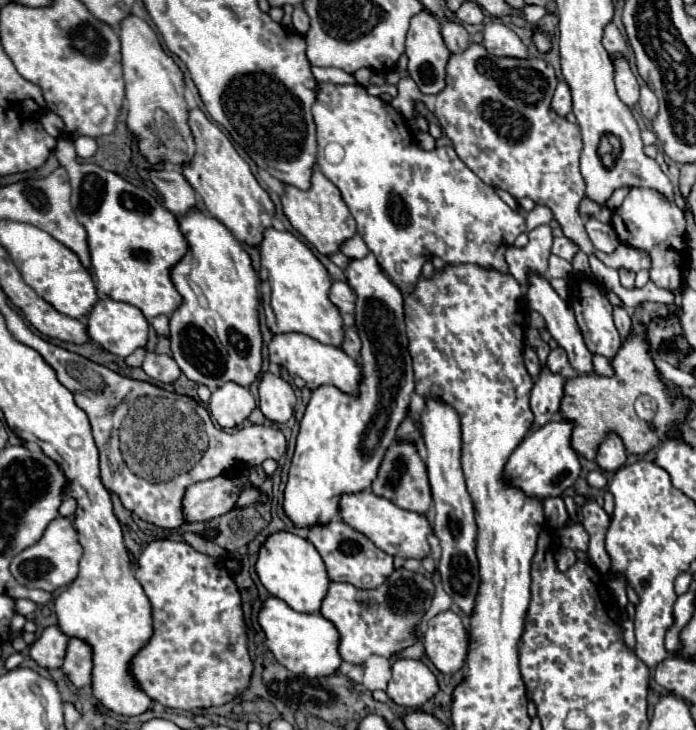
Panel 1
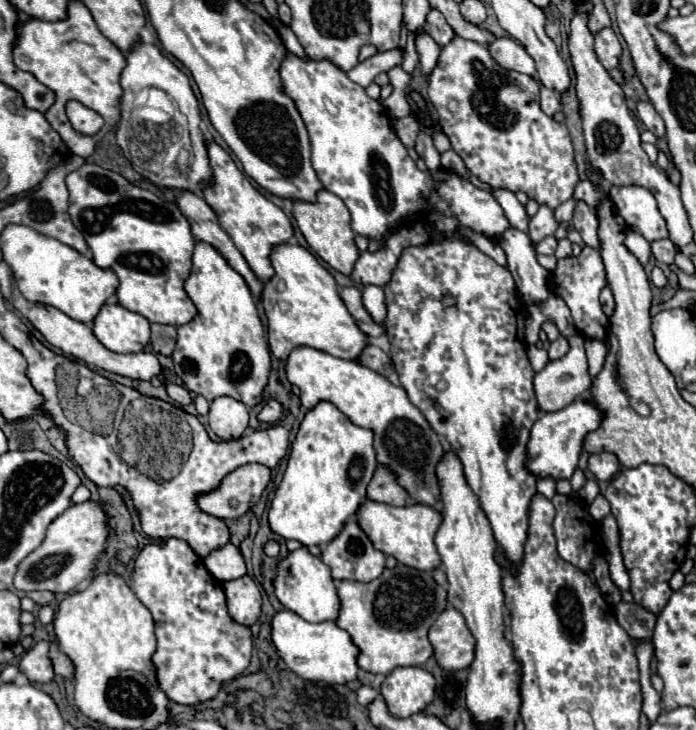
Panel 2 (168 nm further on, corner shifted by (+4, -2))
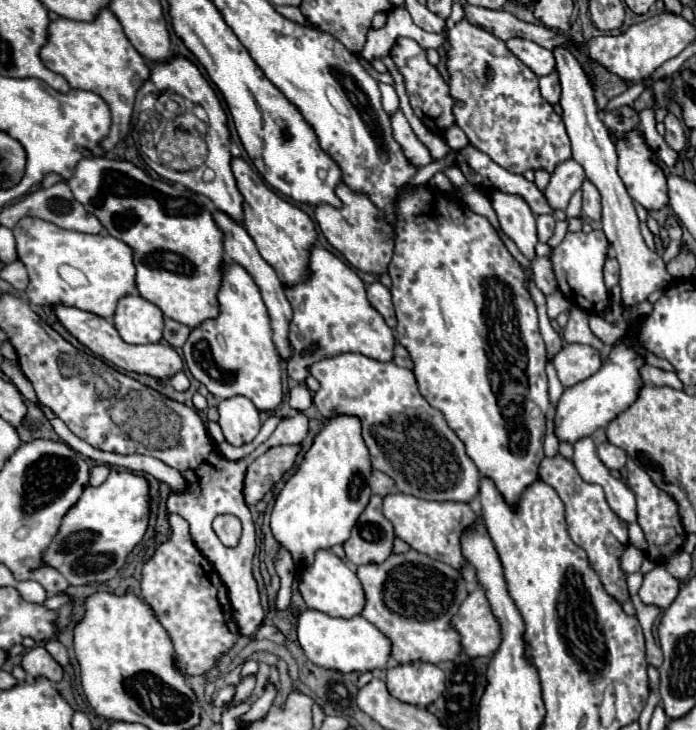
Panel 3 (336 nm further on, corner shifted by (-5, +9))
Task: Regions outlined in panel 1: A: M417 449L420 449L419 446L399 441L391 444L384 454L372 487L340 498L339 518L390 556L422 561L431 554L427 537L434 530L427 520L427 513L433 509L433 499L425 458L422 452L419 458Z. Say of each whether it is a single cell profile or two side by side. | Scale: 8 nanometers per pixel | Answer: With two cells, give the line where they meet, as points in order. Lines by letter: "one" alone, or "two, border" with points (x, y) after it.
A: two, border (371, 488), (377, 495), (386, 497), (404, 509), (426, 515)

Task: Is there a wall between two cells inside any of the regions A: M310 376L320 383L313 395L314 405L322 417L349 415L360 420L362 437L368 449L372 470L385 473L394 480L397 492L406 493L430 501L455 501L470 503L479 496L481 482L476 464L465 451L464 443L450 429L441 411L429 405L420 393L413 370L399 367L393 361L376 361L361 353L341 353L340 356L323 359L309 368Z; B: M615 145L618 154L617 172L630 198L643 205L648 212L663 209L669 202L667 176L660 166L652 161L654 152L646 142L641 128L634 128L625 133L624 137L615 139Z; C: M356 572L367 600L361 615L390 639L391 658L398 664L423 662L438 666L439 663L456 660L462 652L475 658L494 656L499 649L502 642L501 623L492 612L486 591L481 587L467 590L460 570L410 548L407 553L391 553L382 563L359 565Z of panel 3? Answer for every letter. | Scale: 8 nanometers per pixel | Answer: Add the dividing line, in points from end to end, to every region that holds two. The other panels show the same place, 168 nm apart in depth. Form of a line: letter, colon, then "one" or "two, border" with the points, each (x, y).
A: one
B: one
C: two, border (470, 591), (451, 619), (452, 627), (460, 635), (460, 644), (463, 651)

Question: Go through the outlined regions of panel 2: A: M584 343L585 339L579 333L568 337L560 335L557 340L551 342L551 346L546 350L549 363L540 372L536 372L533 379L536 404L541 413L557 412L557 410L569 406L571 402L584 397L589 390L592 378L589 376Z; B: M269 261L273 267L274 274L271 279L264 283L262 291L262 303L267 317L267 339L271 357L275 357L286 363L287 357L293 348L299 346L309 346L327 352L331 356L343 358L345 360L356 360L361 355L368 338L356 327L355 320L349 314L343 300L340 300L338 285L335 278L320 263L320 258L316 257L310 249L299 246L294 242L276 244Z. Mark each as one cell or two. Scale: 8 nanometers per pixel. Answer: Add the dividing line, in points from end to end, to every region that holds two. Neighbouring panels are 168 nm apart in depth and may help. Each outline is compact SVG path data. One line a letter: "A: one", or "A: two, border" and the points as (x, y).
A: two, border (567, 337), (568, 349), (566, 352), (561, 357), (549, 361)
B: one

